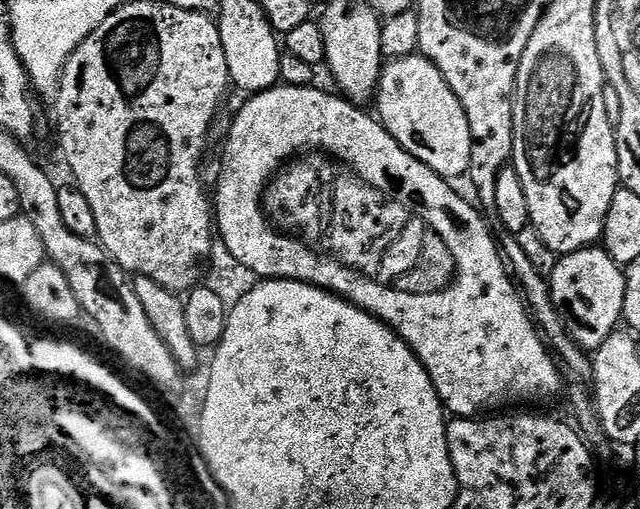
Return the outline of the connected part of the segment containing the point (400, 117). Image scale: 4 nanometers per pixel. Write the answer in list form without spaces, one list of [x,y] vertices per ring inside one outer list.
[[[417,52],[385,61],[380,71],[380,83],[376,86],[375,106],[380,113],[379,125],[398,140],[403,153],[414,156],[441,179],[463,179],[467,175],[472,151],[470,120],[466,120],[458,96],[454,96],[450,84],[446,84],[442,72],[438,72],[430,60]]]

